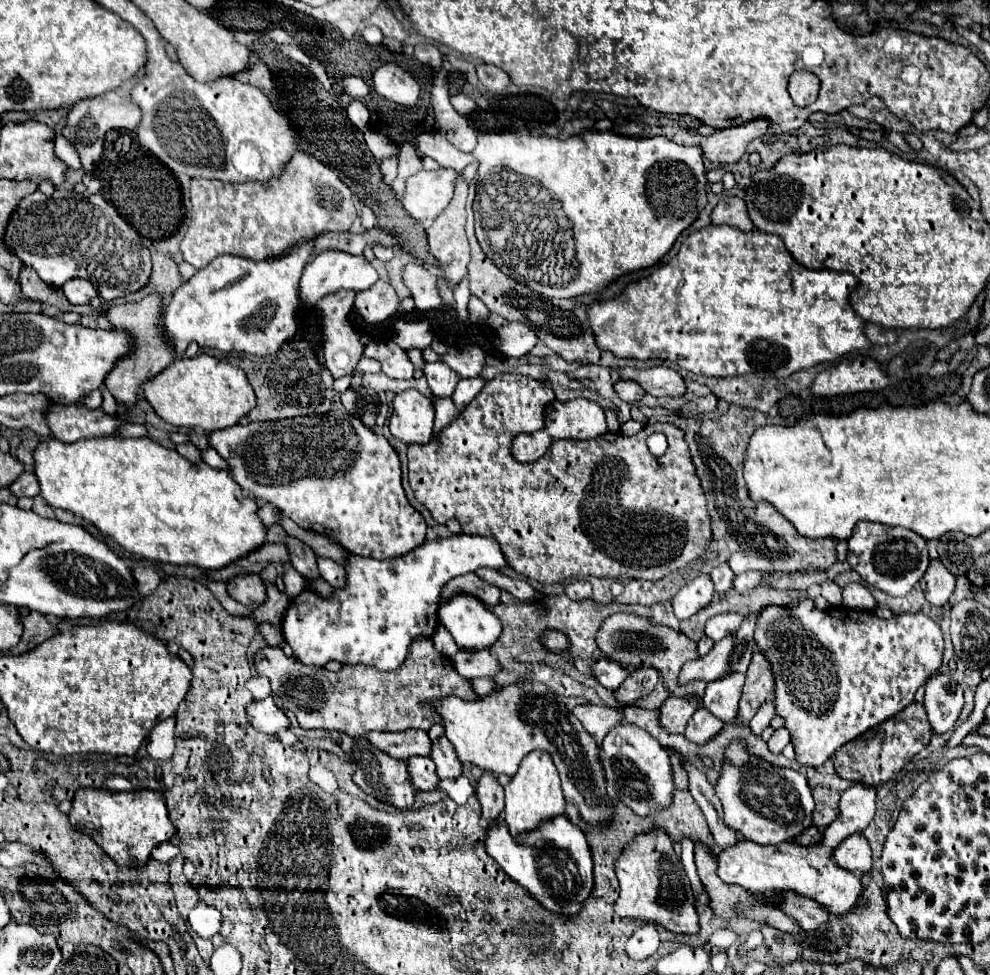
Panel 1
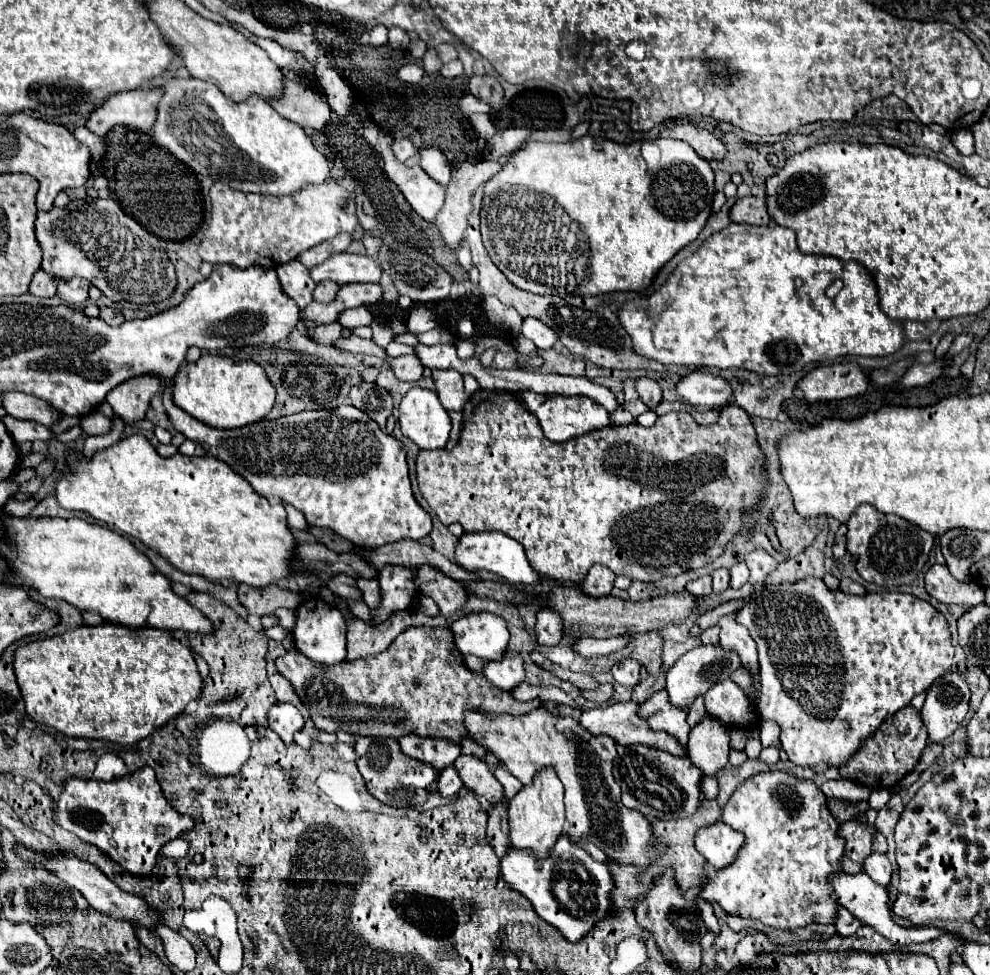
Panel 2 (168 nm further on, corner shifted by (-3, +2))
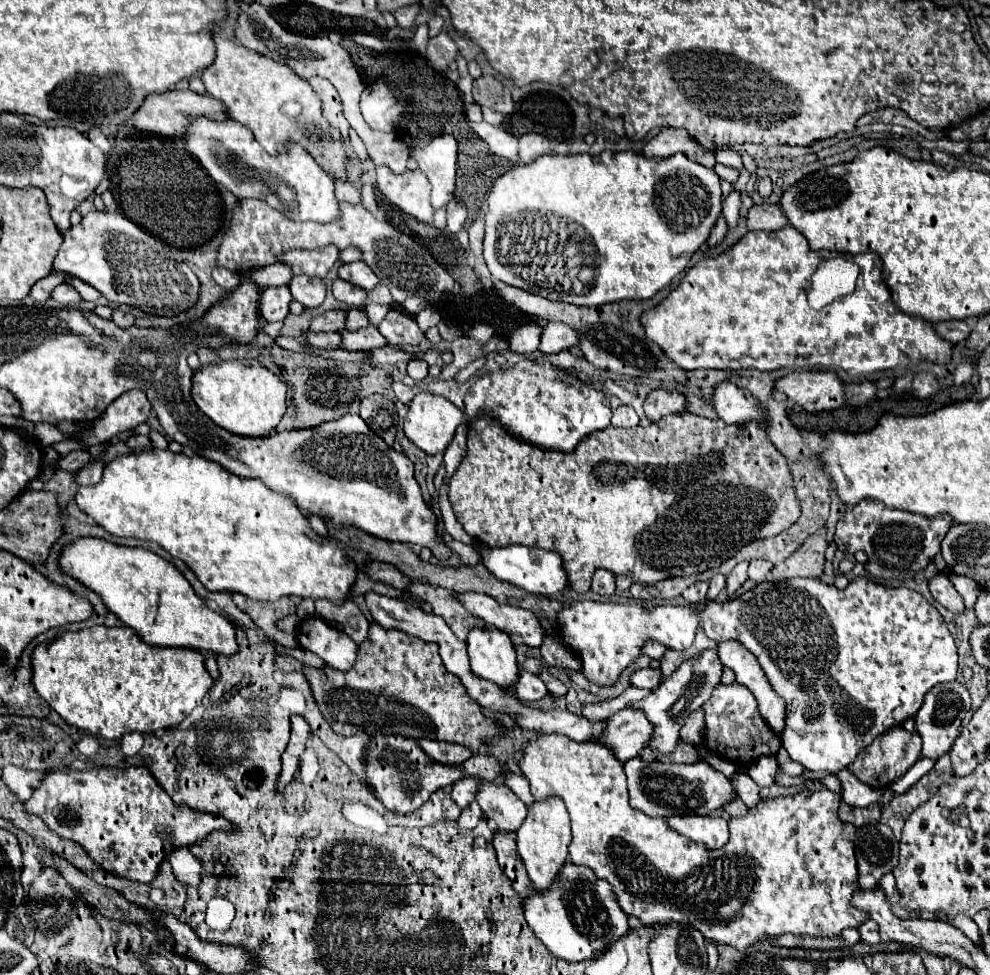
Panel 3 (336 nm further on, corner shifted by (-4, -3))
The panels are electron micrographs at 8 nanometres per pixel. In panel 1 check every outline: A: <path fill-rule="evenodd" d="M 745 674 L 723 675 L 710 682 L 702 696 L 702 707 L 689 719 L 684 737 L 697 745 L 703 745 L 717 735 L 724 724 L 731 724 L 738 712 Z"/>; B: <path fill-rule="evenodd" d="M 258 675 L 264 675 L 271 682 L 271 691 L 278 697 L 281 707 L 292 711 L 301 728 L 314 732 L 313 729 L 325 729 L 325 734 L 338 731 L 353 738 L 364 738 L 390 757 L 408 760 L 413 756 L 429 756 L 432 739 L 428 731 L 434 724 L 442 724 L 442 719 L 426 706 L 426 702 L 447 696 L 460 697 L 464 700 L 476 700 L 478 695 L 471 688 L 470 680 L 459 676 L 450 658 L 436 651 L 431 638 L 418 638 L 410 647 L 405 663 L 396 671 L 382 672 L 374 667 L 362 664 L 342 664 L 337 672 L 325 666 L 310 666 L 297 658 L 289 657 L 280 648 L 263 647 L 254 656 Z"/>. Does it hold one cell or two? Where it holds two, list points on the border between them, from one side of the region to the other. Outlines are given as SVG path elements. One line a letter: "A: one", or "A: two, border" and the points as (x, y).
A: two, border (702, 707), (704, 706), (724, 723)
B: two, border (427, 731), (416, 727), (395, 732), (371, 730), (365, 736)

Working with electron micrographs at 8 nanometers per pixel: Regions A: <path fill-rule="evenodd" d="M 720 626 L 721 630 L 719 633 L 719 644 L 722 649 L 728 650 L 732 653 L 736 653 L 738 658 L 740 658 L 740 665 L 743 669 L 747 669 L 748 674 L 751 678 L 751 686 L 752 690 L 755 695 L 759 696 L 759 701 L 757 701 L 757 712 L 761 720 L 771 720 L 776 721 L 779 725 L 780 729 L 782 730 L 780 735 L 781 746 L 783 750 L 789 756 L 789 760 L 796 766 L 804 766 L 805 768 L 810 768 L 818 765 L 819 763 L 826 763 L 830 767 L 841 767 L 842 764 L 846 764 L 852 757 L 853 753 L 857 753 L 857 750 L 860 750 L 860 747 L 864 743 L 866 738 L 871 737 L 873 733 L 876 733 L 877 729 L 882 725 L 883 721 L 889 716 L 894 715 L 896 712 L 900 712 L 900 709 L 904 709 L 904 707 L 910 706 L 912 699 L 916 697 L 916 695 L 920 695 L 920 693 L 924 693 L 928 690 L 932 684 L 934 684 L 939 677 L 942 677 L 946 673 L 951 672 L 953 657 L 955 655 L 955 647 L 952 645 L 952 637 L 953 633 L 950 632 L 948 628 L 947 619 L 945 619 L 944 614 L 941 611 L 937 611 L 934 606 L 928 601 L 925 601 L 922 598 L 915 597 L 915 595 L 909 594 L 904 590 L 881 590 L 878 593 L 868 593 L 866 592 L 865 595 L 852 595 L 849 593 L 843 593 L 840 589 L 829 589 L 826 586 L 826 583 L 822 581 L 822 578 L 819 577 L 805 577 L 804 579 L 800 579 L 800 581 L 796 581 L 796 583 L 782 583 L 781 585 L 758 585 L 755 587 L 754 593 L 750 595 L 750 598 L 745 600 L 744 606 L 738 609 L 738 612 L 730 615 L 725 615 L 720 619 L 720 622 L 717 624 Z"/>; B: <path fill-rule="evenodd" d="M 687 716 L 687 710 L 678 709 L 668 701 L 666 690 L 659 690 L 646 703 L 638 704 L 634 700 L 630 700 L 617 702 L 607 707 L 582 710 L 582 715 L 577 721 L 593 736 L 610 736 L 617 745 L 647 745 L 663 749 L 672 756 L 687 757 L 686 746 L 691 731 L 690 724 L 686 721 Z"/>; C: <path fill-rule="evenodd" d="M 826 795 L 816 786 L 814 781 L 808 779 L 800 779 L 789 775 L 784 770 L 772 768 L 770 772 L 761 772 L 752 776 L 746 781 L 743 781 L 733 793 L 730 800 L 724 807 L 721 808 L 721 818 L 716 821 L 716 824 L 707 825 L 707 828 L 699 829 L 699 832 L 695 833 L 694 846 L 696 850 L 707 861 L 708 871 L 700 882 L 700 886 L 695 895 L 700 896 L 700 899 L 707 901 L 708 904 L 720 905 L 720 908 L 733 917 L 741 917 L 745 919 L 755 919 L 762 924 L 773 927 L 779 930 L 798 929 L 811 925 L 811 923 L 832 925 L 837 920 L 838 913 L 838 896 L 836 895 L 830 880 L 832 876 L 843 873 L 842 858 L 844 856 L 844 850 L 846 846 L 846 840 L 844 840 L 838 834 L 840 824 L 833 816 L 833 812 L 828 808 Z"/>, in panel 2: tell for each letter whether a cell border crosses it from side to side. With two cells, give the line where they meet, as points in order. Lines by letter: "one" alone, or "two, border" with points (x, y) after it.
A: two, border (735, 615), (735, 618), (749, 632), (756, 646), (760, 679), (760, 692), (758, 695)
B: two, border (640, 704), (637, 708), (637, 714), (650, 728), (667, 732), (685, 747)
C: two, border (720, 818), (743, 837), (743, 843), (727, 865), (721, 868), (710, 868)

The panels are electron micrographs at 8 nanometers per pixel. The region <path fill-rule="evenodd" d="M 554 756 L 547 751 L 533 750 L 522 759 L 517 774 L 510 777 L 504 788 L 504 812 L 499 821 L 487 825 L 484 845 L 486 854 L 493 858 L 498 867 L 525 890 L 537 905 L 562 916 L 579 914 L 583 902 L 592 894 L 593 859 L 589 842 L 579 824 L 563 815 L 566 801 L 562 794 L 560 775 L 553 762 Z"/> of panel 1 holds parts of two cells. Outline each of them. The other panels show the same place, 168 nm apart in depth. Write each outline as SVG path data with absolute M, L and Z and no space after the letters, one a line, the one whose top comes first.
M533 750L522 759L517 774L510 777L504 788L504 812L506 826L514 837L534 830L540 822L565 812L566 801L562 794L560 775L553 762L554 756L547 751Z
M565 815L540 822L534 830L514 837L506 826L504 816L487 825L484 845L486 854L498 867L525 890L537 905L562 916L579 914L583 902L592 894L593 859L589 842L579 824Z

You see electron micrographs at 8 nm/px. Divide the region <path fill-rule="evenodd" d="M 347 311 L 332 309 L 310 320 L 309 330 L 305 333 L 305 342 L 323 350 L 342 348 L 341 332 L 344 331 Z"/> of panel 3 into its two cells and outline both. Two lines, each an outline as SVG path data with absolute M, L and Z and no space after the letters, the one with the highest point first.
M332 309L324 314L315 316L310 320L310 332L324 333L324 332L339 332L344 331L344 324L346 322L347 311L344 309Z
M308 330L304 340L323 350L339 350L342 348L342 337L339 332L313 333Z

